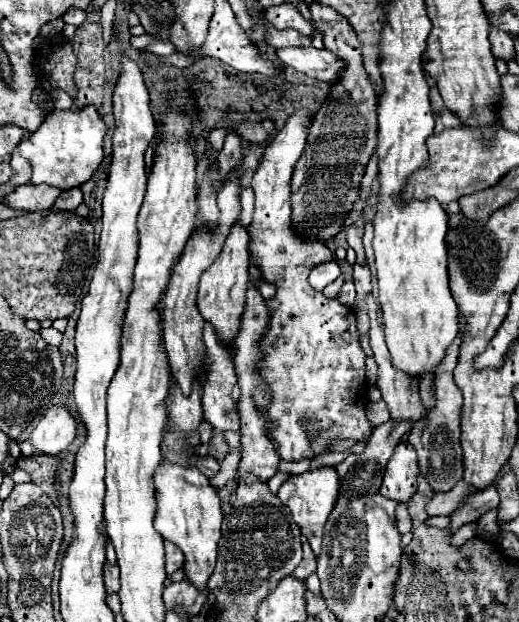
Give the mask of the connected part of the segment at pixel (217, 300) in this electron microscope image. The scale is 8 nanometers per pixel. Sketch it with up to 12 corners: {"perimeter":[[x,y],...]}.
{"perimeter":[[235,223],[205,269],[199,313],[229,351],[249,287],[247,231]]}

